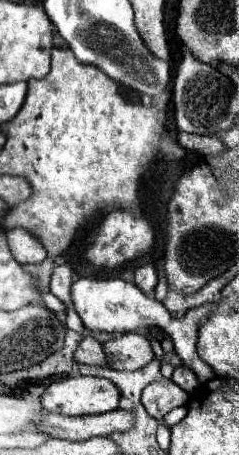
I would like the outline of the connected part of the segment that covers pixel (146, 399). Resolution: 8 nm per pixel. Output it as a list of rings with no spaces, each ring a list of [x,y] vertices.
[[[159,379],[159,381],[149,383],[143,389],[143,397],[141,397],[143,407],[157,421],[161,421],[169,411],[185,405],[187,401],[189,401],[189,393],[177,387],[171,379]]]

